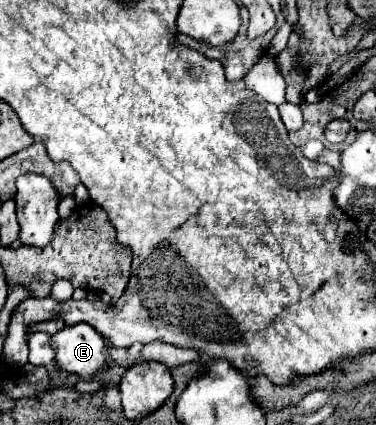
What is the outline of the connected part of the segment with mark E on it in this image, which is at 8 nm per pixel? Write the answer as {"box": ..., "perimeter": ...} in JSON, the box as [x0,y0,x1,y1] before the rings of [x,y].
{"box":[50,324,106,378],"perimeter":[[[88,324],[64,326],[50,336],[50,344],[56,350],[56,364],[64,372],[90,378],[106,364],[106,338]]]}

